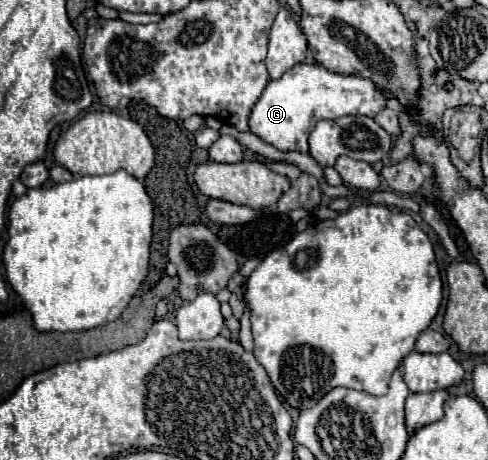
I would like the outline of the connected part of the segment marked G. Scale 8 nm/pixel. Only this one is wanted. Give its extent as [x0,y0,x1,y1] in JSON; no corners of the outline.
[248,64,386,154]

